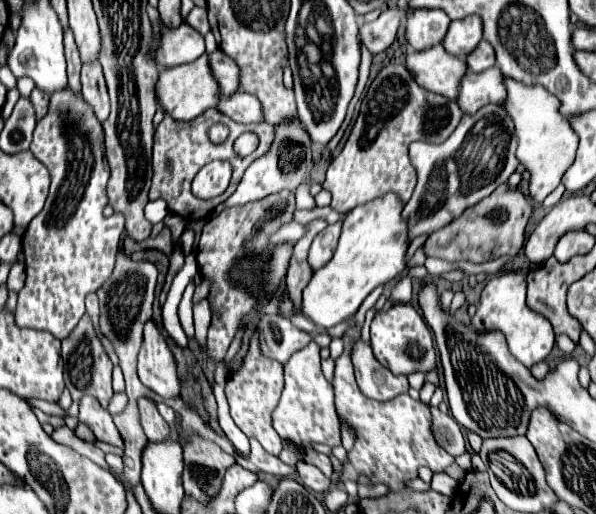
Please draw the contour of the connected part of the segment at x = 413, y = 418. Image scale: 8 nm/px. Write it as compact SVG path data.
M376 287L376 291L372 291L372 295L368 295L368 299L364 299L358 313L354 315L356 327L348 329L348 333L344 335L346 347L344 347L344 353L335 360L332 386L338 416L346 419L356 429L356 435L358 435L358 439L354 443L354 449L348 451L348 459L342 463L340 483L358 481L360 475L366 475L372 485L384 483L392 493L396 493L396 491L404 491L406 483L410 479L418 477L418 469L422 465L426 465L434 473L438 473L438 471L444 471L446 467L450 467L454 463L454 457L446 453L434 441L432 431L430 431L430 409L428 409L428 405L424 405L420 401L414 401L406 393L398 395L398 397L394 397L392 401L386 401L386 403L372 401L356 385L354 367L352 367L352 361L350 361L350 343L354 343L356 337L360 337L364 315L370 307L374 307L374 303L378 301L382 289L384 287Z

